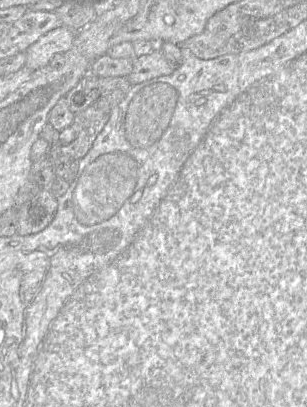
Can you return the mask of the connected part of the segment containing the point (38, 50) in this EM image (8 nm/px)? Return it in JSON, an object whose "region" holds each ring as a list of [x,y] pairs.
{"region":[[[65,26],[44,34],[25,51],[25,67],[32,71],[46,69],[55,54],[66,53],[71,49],[75,36],[76,33]]]}

